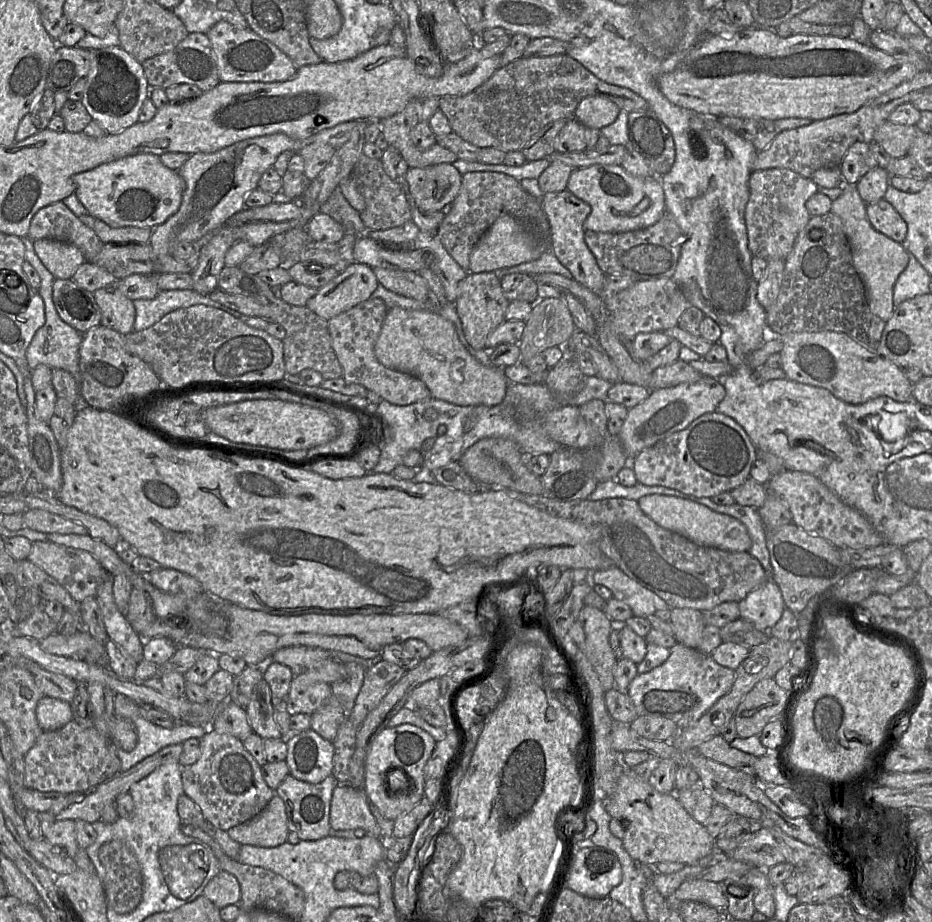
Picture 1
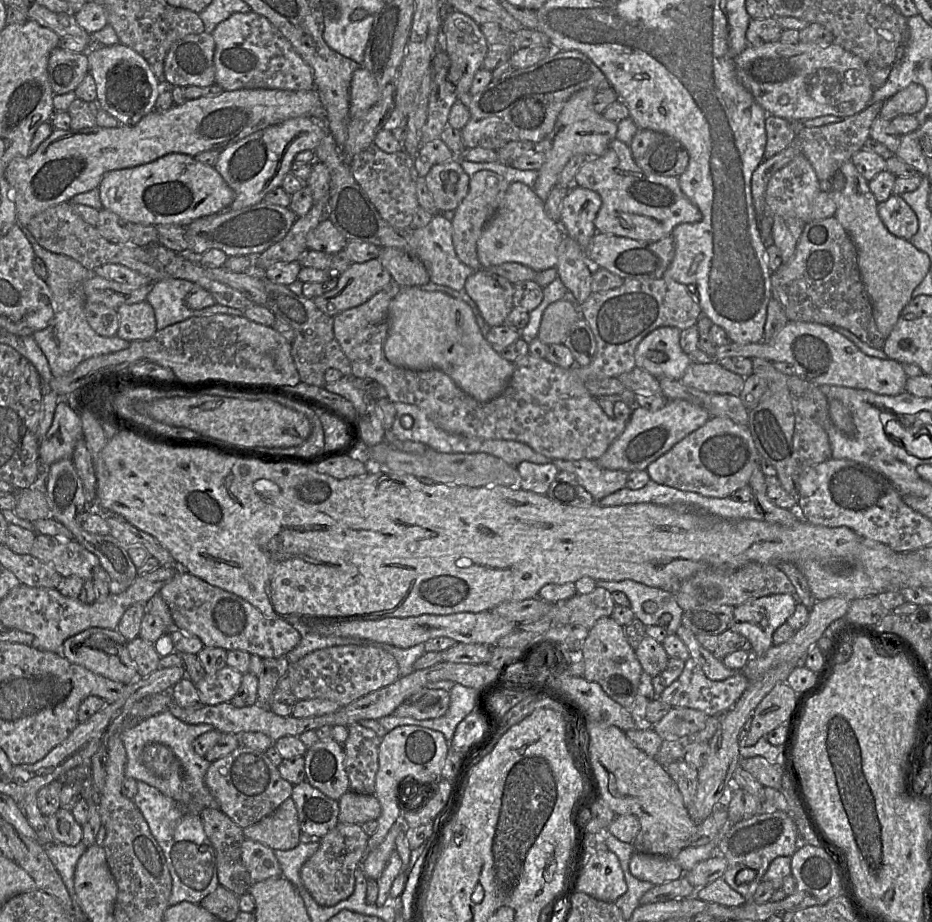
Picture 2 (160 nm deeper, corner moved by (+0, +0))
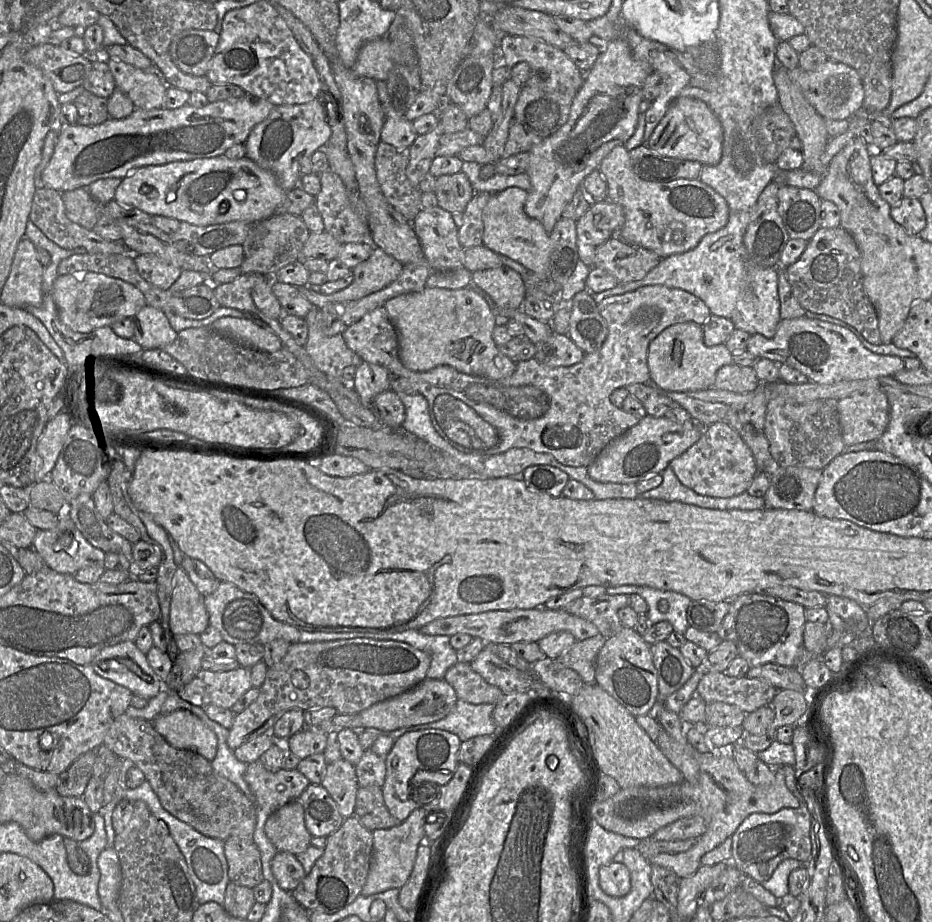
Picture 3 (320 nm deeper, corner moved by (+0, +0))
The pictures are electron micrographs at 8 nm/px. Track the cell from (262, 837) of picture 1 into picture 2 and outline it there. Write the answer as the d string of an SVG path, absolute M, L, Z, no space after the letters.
M286 799L272 814L243 829L246 839L260 842L273 850L291 850L300 843L301 830L294 801Z

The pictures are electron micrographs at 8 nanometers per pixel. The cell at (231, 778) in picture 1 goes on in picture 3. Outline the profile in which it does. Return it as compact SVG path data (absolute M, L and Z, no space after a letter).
M260 760L247 764L244 780L256 807L269 815L291 801L297 801L310 781L299 771L267 770Z

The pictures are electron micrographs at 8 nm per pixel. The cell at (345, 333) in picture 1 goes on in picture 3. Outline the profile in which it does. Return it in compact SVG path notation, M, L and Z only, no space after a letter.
M663 285L643 286L621 295L609 296L597 305L608 326L608 335L598 351L585 354L582 361L569 367L548 367L533 357L516 363L513 374L501 380L464 374L448 365L437 366L426 372L407 369L399 359L398 334L385 306L366 313L343 332L343 337L347 346L363 361L383 366L392 374L408 379L417 393L427 399L430 418L437 432L459 450L471 454L496 455L511 448L528 448L550 454L564 465L588 467L611 441L642 419L614 406L610 396L614 390L630 384L650 383L647 357L651 341L671 325L683 322L703 325L712 315L708 306L697 296L683 289Z

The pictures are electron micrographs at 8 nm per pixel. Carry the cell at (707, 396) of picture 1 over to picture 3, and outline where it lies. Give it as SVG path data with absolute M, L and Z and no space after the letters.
M644 416L640 422L611 441L588 466L590 477L601 483L638 483L661 474L670 462L693 446L704 432L696 421L678 424L666 417Z

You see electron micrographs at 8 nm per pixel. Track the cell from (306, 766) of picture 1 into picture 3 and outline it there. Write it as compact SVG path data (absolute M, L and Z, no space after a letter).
M344 758L329 763L320 785L329 792L344 819L354 815L359 788L354 765Z

